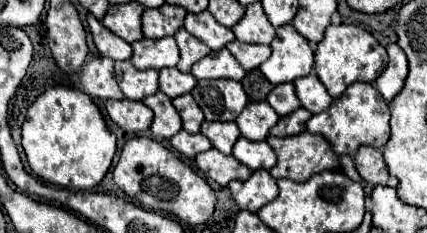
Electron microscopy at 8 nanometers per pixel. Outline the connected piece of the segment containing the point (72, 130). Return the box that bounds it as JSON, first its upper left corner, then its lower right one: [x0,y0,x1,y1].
[21,89,115,191]

